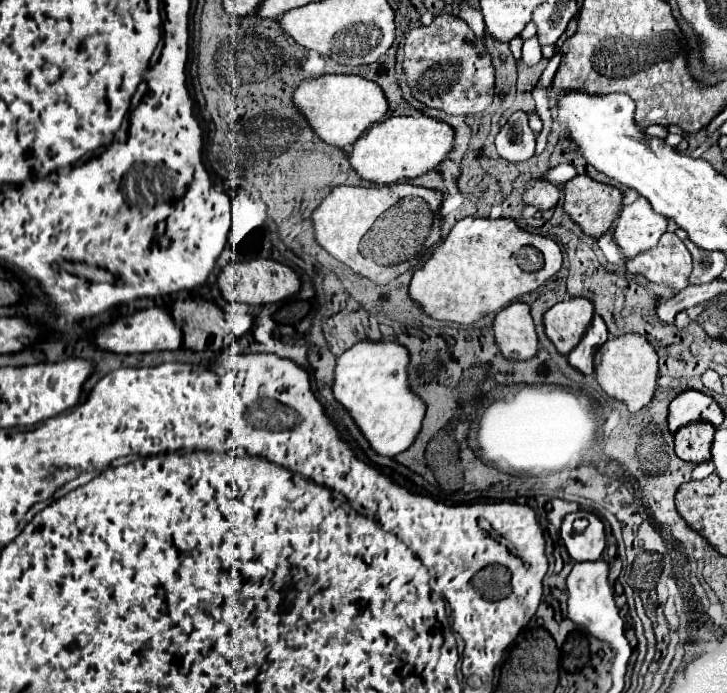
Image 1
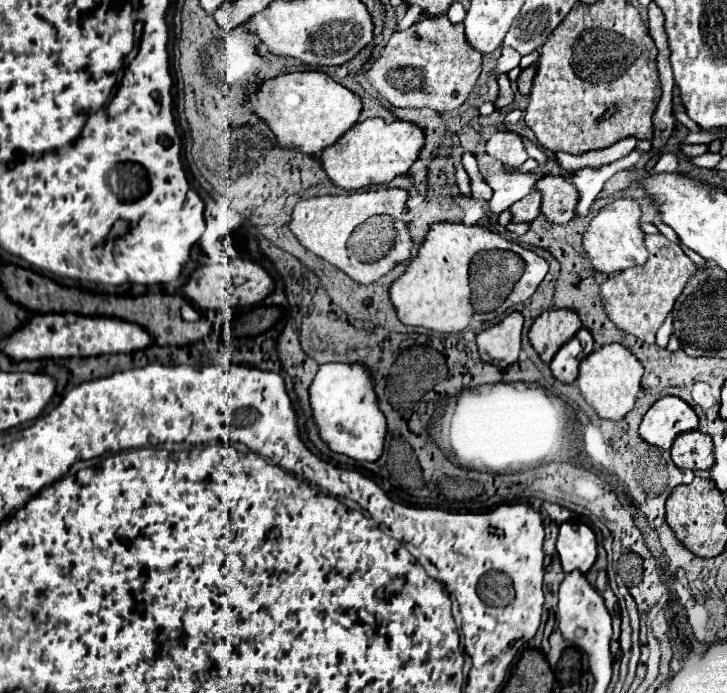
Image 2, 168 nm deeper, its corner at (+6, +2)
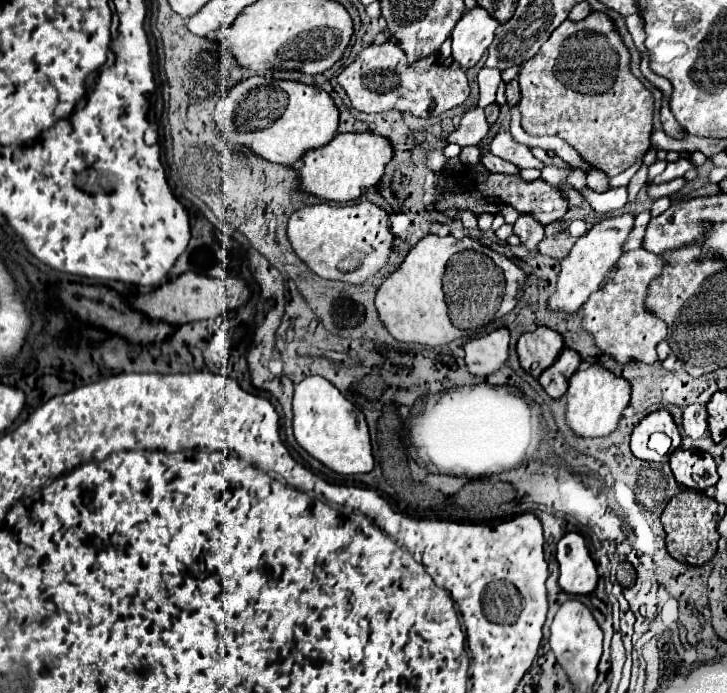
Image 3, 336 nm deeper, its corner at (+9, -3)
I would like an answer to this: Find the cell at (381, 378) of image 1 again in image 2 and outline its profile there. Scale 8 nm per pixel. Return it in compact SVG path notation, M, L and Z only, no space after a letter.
M325 363L317 369L309 385L309 405L323 443L333 451L355 461L377 461L383 453L387 433L385 415L377 407L377 397L369 373L361 365Z

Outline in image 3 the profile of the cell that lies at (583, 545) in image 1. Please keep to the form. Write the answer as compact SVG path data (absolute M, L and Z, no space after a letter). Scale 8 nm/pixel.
M568 532L560 538L556 558L560 564L560 586L568 594L590 594L596 588L596 564L580 534Z

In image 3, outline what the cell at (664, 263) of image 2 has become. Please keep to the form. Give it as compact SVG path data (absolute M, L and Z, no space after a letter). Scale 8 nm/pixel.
M644 248L630 250L618 262L616 274L606 284L602 284L598 292L594 292L582 306L582 326L594 336L596 346L602 352L614 356L618 362L634 358L652 364L654 360L658 360L656 344L666 338L666 322L658 320L658 316L654 316L652 312L646 312L644 298L650 280L654 280L654 276L660 276L662 268L666 268L666 260L660 254L648 252Z

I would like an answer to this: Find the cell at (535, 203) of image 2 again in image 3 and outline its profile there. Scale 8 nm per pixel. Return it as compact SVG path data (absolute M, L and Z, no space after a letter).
M518 216L518 220L514 222L514 234L522 240L522 244L528 250L536 250L538 242L544 236L544 228L542 224L538 224L538 220L534 220L532 216Z

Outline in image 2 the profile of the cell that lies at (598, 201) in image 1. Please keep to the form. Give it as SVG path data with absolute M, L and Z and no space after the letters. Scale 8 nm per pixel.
M543 175L537 181L537 191L541 193L541 209L547 221L565 225L575 217L577 189L561 175Z

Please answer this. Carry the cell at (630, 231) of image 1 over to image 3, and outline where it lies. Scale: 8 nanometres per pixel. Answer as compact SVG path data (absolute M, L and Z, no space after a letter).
M622 214L604 218L598 224L594 224L584 236L580 236L572 248L572 252L560 262L560 274L554 296L548 300L550 310L564 310L564 312L576 312L592 292L596 292L602 284L602 280L612 272L612 268L618 264L620 256L624 254L624 242L628 234L632 232L634 214Z

